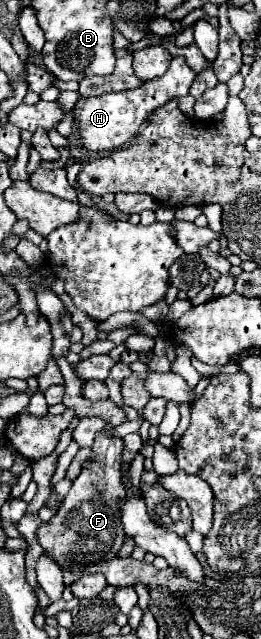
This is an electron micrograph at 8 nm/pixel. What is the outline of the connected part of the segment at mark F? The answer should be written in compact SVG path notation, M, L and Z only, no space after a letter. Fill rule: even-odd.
M99 432L91 450L93 456L83 464L63 506L37 534L39 544L45 548L49 558L53 558L61 568L73 568L75 572L115 558L125 540L123 524L119 524L119 500L125 496L125 486L121 484L123 440L107 438Z

